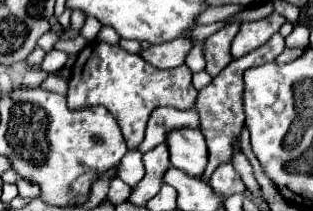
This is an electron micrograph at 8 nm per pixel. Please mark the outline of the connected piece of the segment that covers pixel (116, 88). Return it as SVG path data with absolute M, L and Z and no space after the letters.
M95 41L87 45L75 59L69 79L67 105L81 109L87 105L103 105L119 123L119 129L129 147L137 147L145 137L145 127L153 109L167 105L175 109L191 109L197 89L191 85L191 71L181 65L169 71L155 69L141 55L129 53L119 45Z

